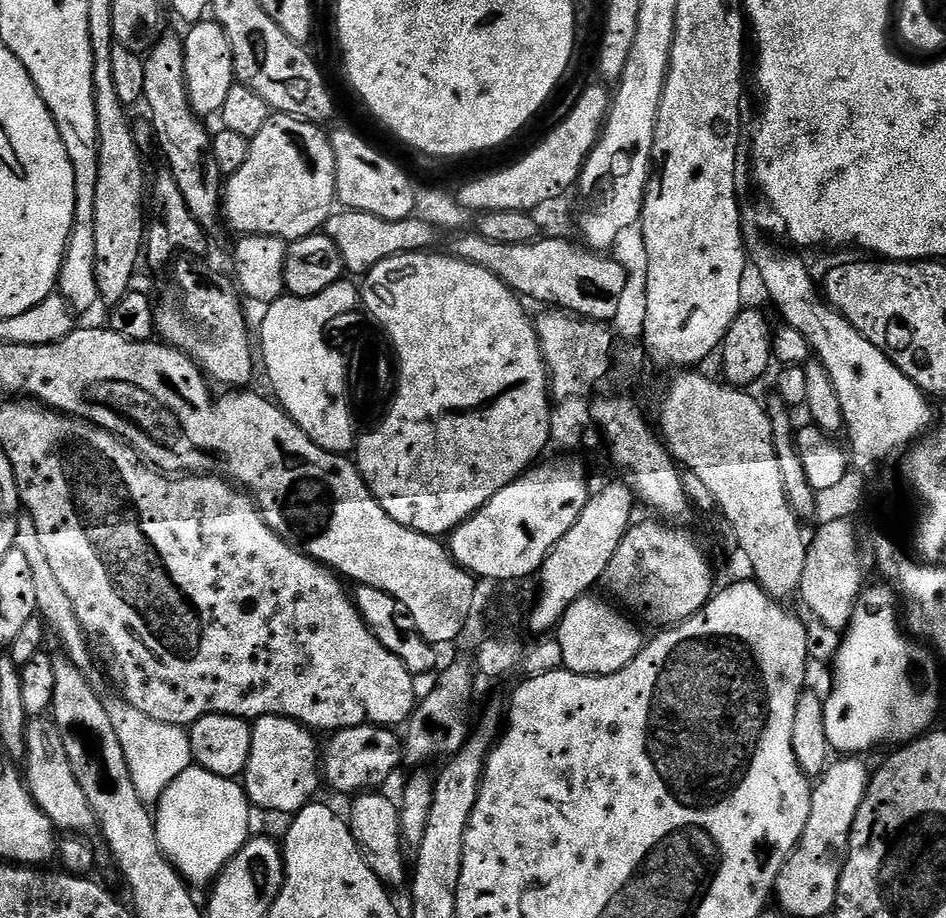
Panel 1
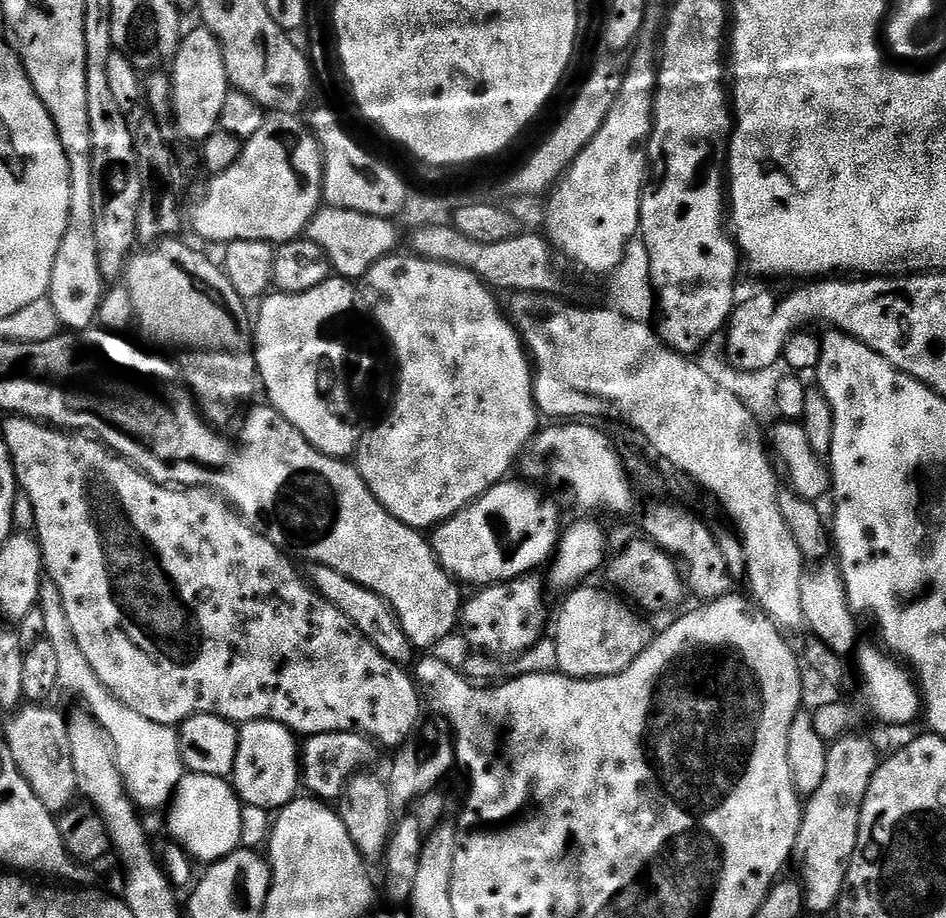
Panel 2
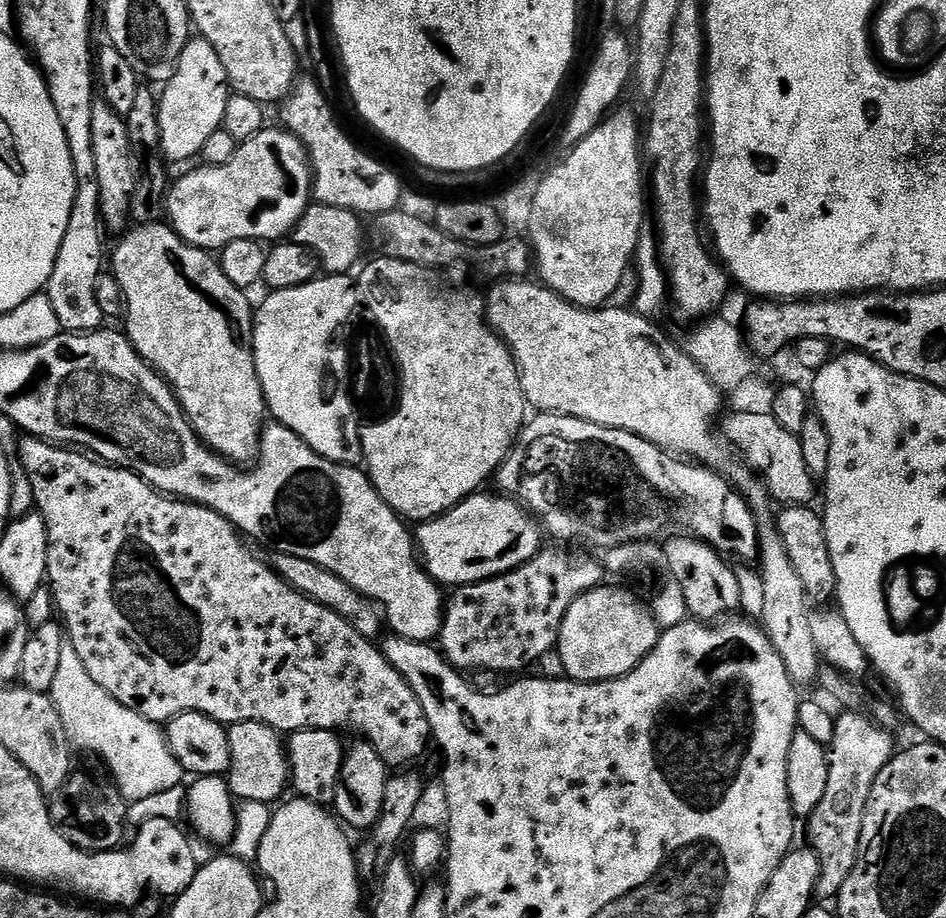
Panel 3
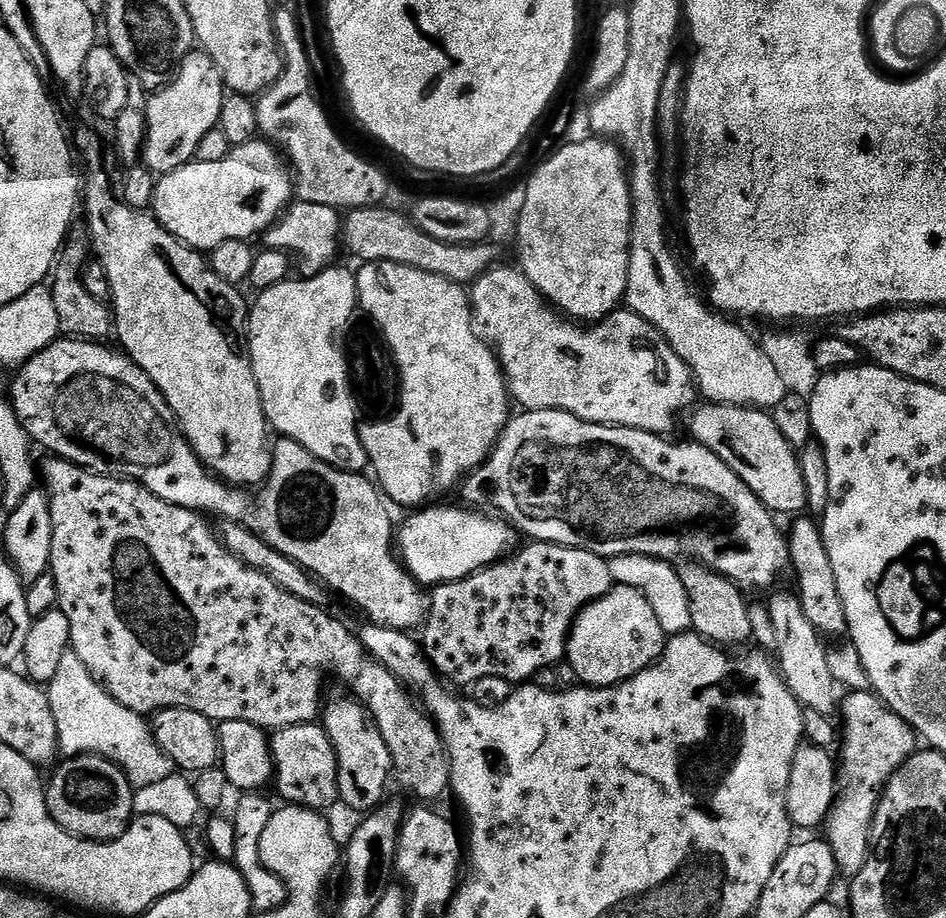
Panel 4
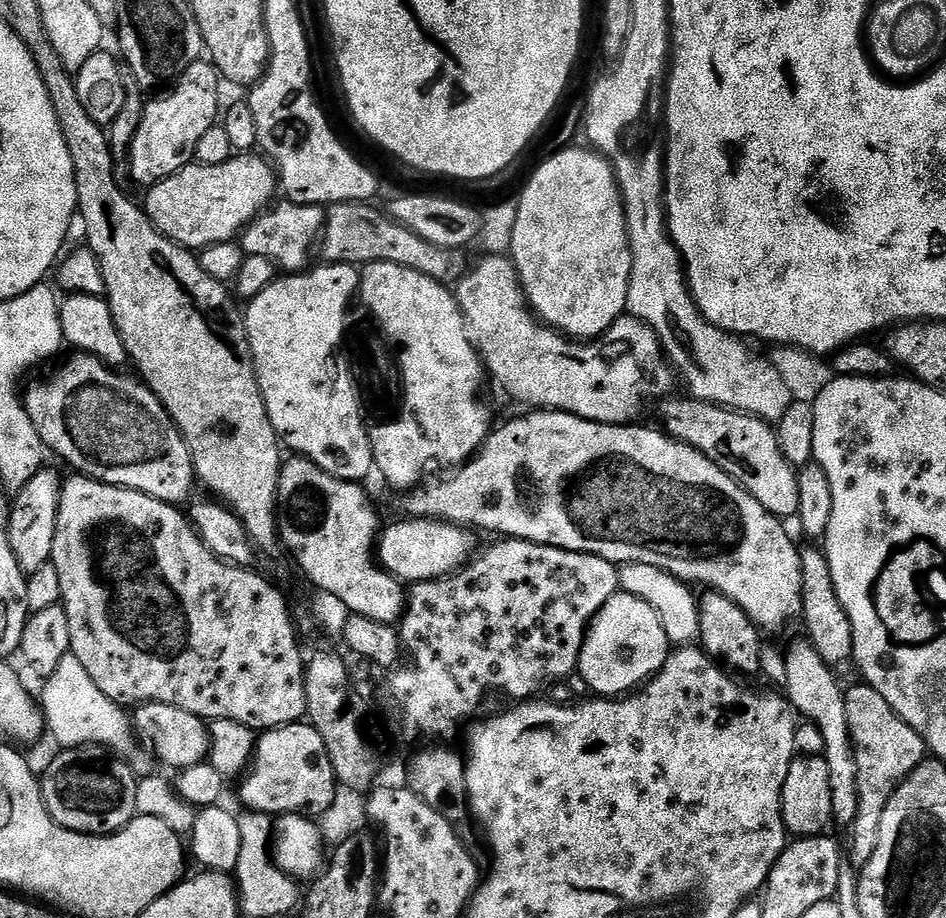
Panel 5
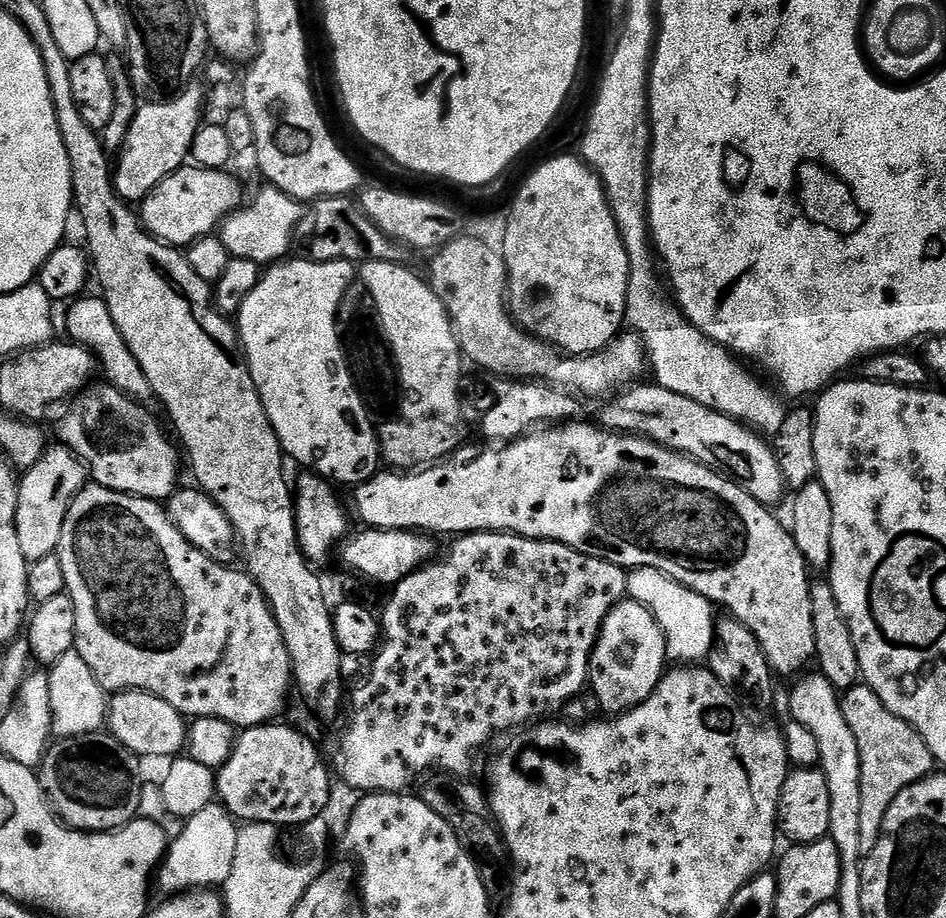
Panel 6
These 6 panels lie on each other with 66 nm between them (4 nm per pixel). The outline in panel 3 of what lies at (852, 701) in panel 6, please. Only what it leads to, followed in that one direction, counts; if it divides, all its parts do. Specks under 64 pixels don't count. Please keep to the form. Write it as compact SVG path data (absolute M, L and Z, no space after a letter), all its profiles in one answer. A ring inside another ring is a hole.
M841 711L839 715L835 717L836 729L827 749L830 782L826 782L826 794L822 794L818 810L814 810L806 820L807 843L820 860L816 896L828 901L840 895L846 878L850 878L850 870L854 870L864 807L868 804L870 790L878 774L894 755L894 736L891 731L876 724L863 711Z

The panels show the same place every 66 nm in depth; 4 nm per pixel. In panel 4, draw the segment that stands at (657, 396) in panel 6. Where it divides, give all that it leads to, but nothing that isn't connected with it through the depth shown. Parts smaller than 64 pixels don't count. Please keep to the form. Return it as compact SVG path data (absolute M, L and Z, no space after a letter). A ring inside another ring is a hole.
M704 402L701 405L688 424L692 431L691 439L718 454L718 458L722 458L722 462L726 462L726 466L730 466L730 470L734 470L734 474L746 482L746 486L766 505L769 512L803 513L808 503L806 486L802 483L800 458L797 449L782 438L782 430L778 430L772 415L739 404Z

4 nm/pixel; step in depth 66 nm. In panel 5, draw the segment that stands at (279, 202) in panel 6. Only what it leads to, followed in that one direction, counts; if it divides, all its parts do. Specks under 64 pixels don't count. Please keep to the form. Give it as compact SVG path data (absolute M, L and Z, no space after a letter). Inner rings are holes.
M285 199L284 204L273 203L248 223L240 233L238 243L245 256L267 258L284 274L295 274L309 267L308 259L312 256L312 243L317 243L324 230L325 209L318 204L296 204Z

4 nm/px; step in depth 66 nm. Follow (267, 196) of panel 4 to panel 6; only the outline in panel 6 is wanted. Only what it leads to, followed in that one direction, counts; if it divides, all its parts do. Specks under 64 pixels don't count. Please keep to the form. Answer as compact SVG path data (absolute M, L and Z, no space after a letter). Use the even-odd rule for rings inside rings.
M185 166L179 168L174 174L170 174L150 194L145 200L139 201L138 215L144 229L149 236L155 236L158 240L163 240L165 244L173 246L187 246L199 240L201 236L211 236L223 224L224 219L235 212L242 203L240 197L240 184L231 176L228 170L210 170L209 168L197 168L195 166Z

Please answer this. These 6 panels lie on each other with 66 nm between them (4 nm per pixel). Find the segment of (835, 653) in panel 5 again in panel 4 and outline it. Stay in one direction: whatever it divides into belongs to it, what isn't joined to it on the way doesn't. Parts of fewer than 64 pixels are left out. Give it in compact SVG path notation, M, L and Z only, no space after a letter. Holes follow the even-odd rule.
M796 518L792 529L787 529L788 563L790 572L796 575L794 591L800 598L802 614L806 614L806 622L816 628L821 637L844 636L848 631L846 610L842 606L842 598L838 594L838 582L834 578L834 565L830 563L830 554L826 554L826 542L821 525L812 520Z

